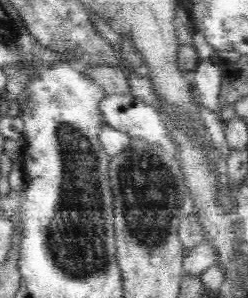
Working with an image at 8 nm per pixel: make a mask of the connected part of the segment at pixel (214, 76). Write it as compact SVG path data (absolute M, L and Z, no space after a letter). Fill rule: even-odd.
M212 58L200 62L198 69L192 72L193 81L198 91L200 105L216 116L220 126L224 129L225 124L220 121L220 111L223 109L220 93L222 91L222 75L220 68L212 62Z

